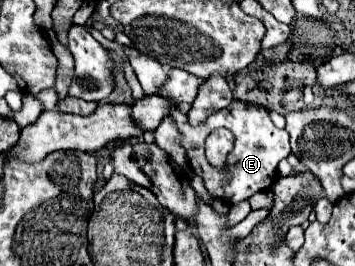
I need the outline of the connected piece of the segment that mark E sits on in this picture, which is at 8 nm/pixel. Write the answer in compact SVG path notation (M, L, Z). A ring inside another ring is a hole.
M235 99L235 101L231 101L229 107L213 113L207 119L207 123L203 123L199 127L189 127L185 123L183 113L177 111L177 109L173 109L169 115L173 115L179 131L183 133L183 147L187 149L187 157L189 157L189 165L191 165L193 173L203 177L205 187L209 189L211 195L221 197L229 205L235 205L235 203L255 195L257 191L269 189L273 185L275 177L277 177L277 163L291 153L287 131L277 129L273 125L273 121L269 117L269 109L263 107L263 105L245 103L245 101ZM219 127L227 127L235 135L235 147L228 157L231 171L225 175L217 173L205 159L205 139L209 137L211 131L215 131Z

